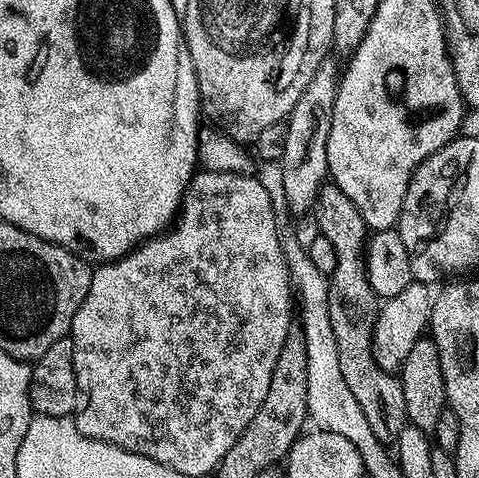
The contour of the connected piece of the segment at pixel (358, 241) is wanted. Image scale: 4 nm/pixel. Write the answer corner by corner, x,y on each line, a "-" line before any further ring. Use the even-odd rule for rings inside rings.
324,183
315,200
313,217
319,223
318,235
329,238
333,254
337,254
337,266
327,281
329,286
329,323
333,325
333,338
337,338
337,358
341,361
341,374
345,374
345,386
349,386
365,422
382,442
394,442
397,434
407,425
405,397
400,377
377,366
371,349
371,330
377,315
377,297
369,286
365,249
369,229
361,218
357,206
335,183

